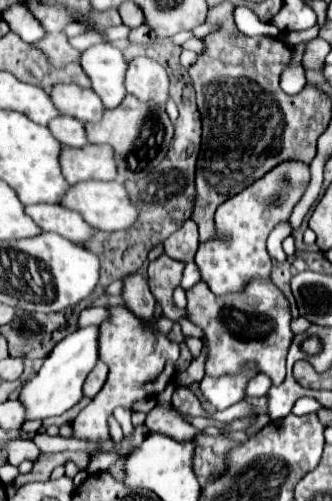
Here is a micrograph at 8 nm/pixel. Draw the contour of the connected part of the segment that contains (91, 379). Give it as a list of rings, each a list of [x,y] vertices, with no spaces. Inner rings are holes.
[[[97,361],[95,369],[87,375],[87,381],[85,381],[85,385],[83,385],[83,393],[85,393],[87,397],[95,397],[95,395],[101,391],[105,379],[107,379],[107,365],[101,363],[101,361]]]

